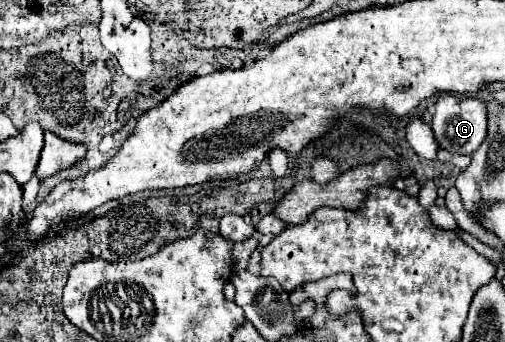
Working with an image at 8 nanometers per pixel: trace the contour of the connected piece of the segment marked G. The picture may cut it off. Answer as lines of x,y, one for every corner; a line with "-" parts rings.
441,95
435,103
433,133
443,149
449,153
471,155
487,137
487,105
481,99
459,99
455,95

